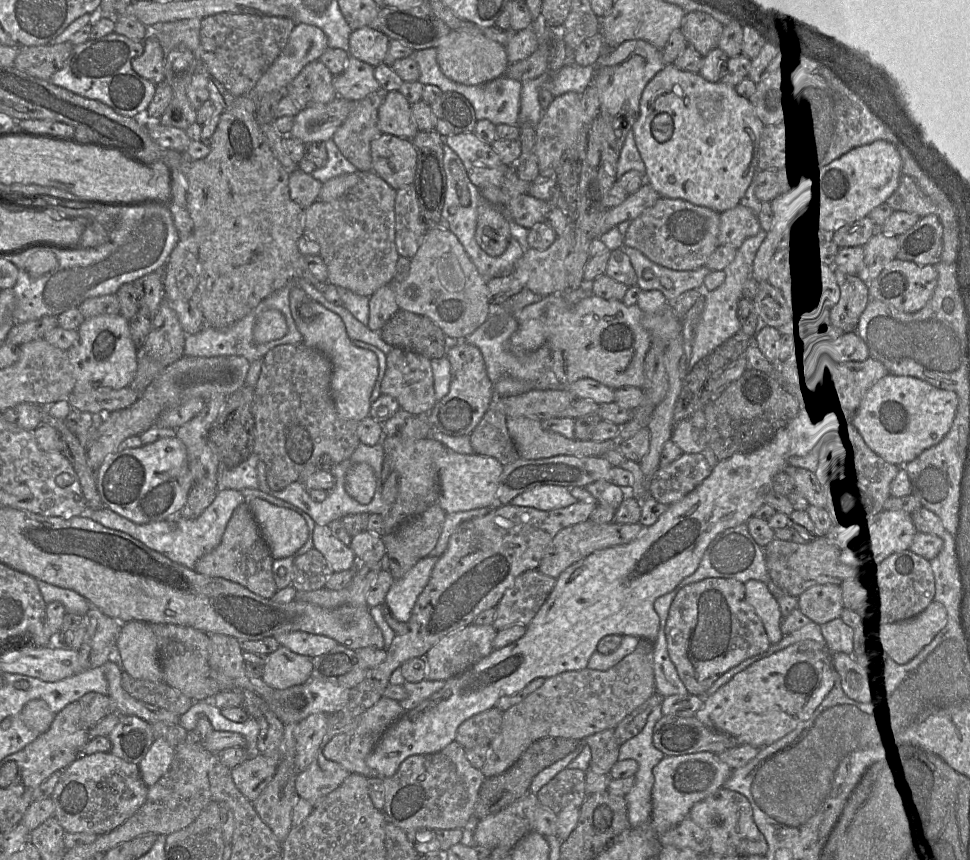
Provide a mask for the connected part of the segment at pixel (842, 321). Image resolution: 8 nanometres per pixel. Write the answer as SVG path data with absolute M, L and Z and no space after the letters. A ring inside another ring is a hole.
M831 274L836 308L829 320L838 337L856 331L859 318L869 301L868 285L858 275Z

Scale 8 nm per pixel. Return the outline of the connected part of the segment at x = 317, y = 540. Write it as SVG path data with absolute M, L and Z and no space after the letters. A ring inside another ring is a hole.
M315 525L313 548L325 557L334 572L354 570L358 563L353 550L334 537L327 525Z

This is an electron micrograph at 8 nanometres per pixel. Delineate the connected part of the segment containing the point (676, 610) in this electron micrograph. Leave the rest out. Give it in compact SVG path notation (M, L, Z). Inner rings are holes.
M706 578L682 587L671 603L665 634L670 659L688 694L695 696L705 693L729 669L771 646L762 620L746 600L745 583L734 578Z

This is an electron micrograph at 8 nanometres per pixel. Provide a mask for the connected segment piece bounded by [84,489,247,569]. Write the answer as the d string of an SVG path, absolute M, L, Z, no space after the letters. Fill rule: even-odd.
M220 489L217 491L213 502L196 519L184 519L178 516L177 518L142 525L133 523L106 507L84 512L84 516L106 528L126 533L173 562L194 569L198 559L212 551L220 543L232 513L246 500L246 497L238 490Z

